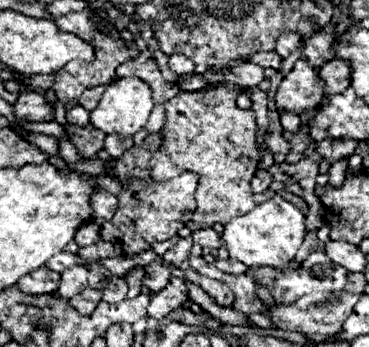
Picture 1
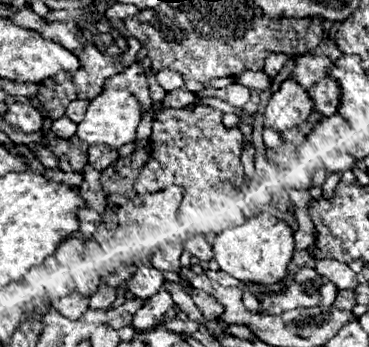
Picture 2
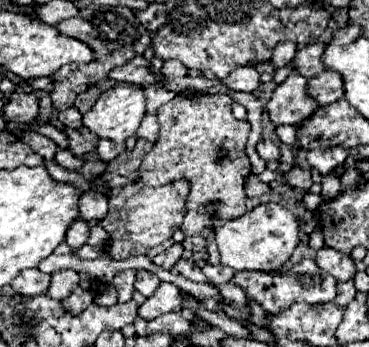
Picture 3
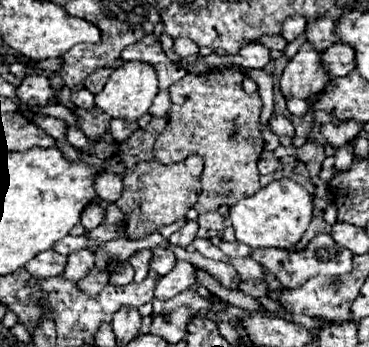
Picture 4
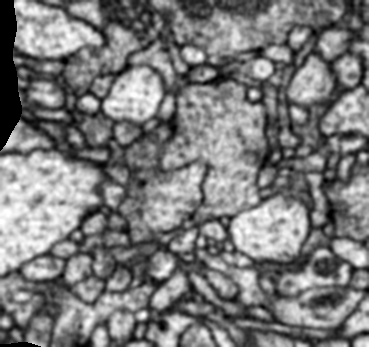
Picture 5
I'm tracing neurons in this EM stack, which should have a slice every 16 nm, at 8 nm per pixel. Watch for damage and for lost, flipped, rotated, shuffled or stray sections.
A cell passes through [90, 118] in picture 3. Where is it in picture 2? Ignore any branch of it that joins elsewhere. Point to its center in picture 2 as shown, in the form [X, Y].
[112, 120]

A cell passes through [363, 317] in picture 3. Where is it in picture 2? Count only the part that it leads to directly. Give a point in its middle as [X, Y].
[351, 340]

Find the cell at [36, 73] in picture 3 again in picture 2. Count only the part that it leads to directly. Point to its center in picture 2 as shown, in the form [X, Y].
[13, 53]

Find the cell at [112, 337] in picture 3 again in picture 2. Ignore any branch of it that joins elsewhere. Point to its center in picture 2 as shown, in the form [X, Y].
[105, 341]

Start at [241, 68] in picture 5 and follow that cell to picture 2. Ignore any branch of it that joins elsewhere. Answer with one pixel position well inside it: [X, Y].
[236, 95]

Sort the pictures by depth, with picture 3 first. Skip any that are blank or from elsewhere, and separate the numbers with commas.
3, 4, 1, 5, 2

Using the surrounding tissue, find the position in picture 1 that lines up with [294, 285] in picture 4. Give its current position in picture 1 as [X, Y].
[287, 302]

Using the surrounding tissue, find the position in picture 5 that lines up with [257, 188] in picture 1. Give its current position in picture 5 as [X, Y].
[264, 182]

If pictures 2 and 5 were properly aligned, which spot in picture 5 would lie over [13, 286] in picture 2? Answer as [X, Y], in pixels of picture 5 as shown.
[38, 260]

